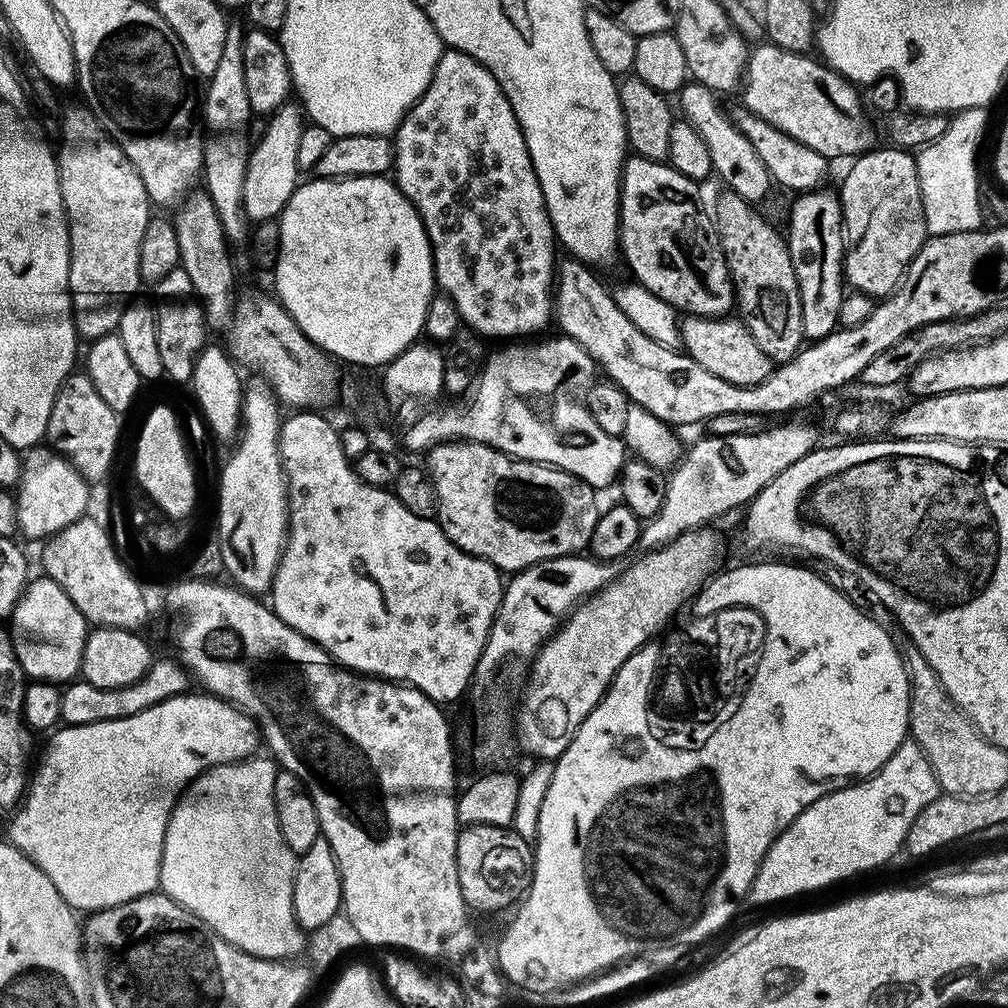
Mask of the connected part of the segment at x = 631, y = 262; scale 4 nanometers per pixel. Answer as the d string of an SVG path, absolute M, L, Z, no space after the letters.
M629 155L624 161L624 173L620 176L618 252L621 257L624 255L629 270L636 275L633 276L635 283L650 290L681 313L727 317L734 308L732 276L728 272L726 258L713 227L713 217L700 209L696 188L697 181L678 174L678 170L674 170L667 162Z

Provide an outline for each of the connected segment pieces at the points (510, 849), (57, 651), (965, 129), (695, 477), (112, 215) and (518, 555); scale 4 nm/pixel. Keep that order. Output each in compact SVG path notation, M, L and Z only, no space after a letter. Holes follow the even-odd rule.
M465 827L456 837L456 865L462 898L467 902L469 909L473 913L500 912L508 907L511 909L528 891L532 879L533 855L530 844L511 827Z
M47 574L41 580L29 579L10 617L10 635L14 654L22 666L25 677L33 681L72 682L80 676L84 661L84 647L90 625L70 602L66 590L58 586Z
M987 107L968 108L949 123L948 129L931 144L915 153L922 206L929 233L974 232L981 227L981 181L976 181L976 151L988 124Z
M780 424L767 427L754 435L702 436L669 471L665 481L663 504L658 513L641 527L639 545L646 550L660 548L680 537L682 533L705 527L712 519L738 507L747 505L781 472L812 452L818 440L810 426ZM704 478L704 492L688 492L692 484L698 486Z
M87 106L79 107L65 110L64 121L60 124L60 148L58 144L55 154L64 214L68 217L68 292L72 295L72 317L77 337L84 339L85 336L85 341L91 342L113 335L119 329L122 314L135 297L132 295L142 288L138 249L142 246L142 233L150 218L150 201L138 170L134 170L119 144L112 141Z
M450 440L442 444L435 444L426 453L426 471L432 477L432 485L436 491L436 515L441 530L454 542L456 548L462 549L469 556L481 556L484 560L491 562L495 568L499 568L501 573L515 574L524 569L542 563L543 560L553 560L559 556L571 556L589 547L596 517L598 515L594 506L594 490L586 481L571 476L569 472L563 472L561 468L554 468L551 464L536 464L532 460L517 460L515 456L508 456L505 452L500 452L492 448L489 444L473 444L467 440Z

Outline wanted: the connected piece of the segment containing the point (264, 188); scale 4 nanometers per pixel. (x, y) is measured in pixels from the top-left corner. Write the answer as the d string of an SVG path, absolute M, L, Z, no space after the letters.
M285 102L281 108L271 113L268 129L260 140L260 145L253 147L248 154L246 178L244 179L244 215L249 221L276 220L283 212L288 200L298 187L298 138L306 126L305 113L296 102Z

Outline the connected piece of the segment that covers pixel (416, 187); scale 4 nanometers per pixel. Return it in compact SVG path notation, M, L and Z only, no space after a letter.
M455 50L441 51L430 86L416 105L405 114L403 122L394 133L394 183L400 193L416 208L424 223L428 240L432 243L432 269L436 272L436 288L451 298L454 306L458 306L461 321L467 327L469 324L477 332L477 337L489 336L492 340L512 342L517 338L531 337L528 336L531 332L540 332L550 324L554 316L554 277L558 271L556 234L552 231L548 207L544 205L542 186L532 165L526 138L518 126L518 118L514 118L514 110L506 94L498 86L494 74L490 74L490 70L486 70L486 66L479 64L472 56Z

